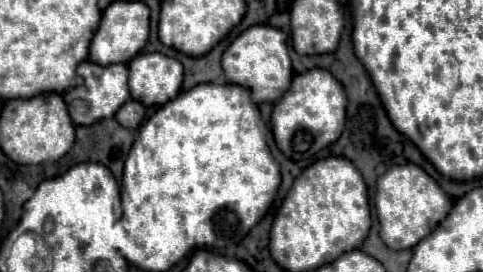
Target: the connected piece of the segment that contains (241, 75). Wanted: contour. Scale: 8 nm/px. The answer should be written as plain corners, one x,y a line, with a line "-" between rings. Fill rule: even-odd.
252,25
240,33
222,55
222,69
228,83
242,85
250,91
254,103
274,103
290,87
292,65
288,57
286,33
272,25

